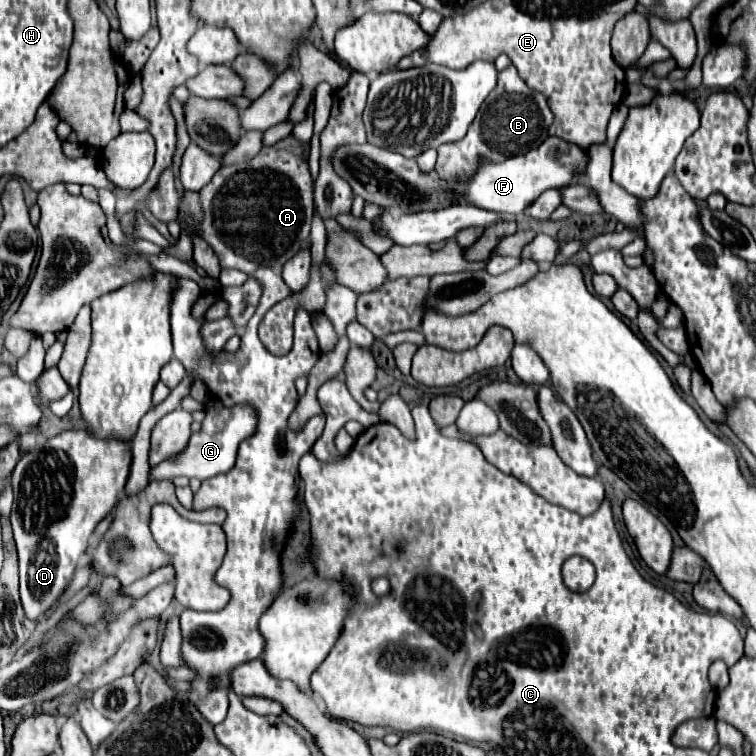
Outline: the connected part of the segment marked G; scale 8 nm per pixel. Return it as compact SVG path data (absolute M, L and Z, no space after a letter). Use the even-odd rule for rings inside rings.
M237 405L233 409L227 407L205 407L205 419L201 421L201 431L193 433L187 447L179 453L179 455L171 455L169 459L161 461L159 465L151 467L149 471L149 481L157 481L157 479L175 479L179 475L185 477L197 477L197 479L209 479L213 475L219 473L227 473L233 463L235 463L235 455L237 455L237 447L239 443L251 435L255 427L255 415L251 413L251 407L243 407Z

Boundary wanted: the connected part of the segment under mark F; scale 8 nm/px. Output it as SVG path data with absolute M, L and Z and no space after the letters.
M547 137L545 143L525 155L515 155L501 163L483 161L479 165L477 175L467 183L461 197L463 201L473 203L477 207L503 213L503 217L515 217L523 209L527 209L543 191L569 187L587 167L587 159L587 151L579 145L567 143L559 137Z

